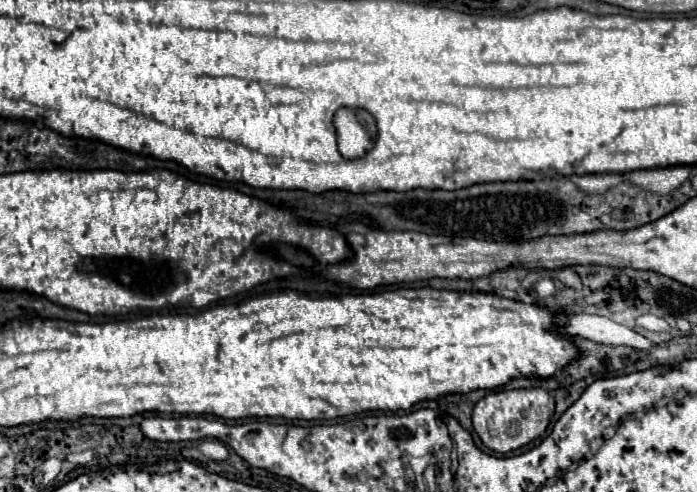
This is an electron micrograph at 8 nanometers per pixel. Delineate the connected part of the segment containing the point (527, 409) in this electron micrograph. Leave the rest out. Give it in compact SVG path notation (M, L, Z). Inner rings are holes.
M530 388L530 390L508 390L496 392L482 398L472 412L474 432L480 436L484 446L494 452L506 454L516 448L530 444L532 440L540 438L554 414L554 398L544 388Z

